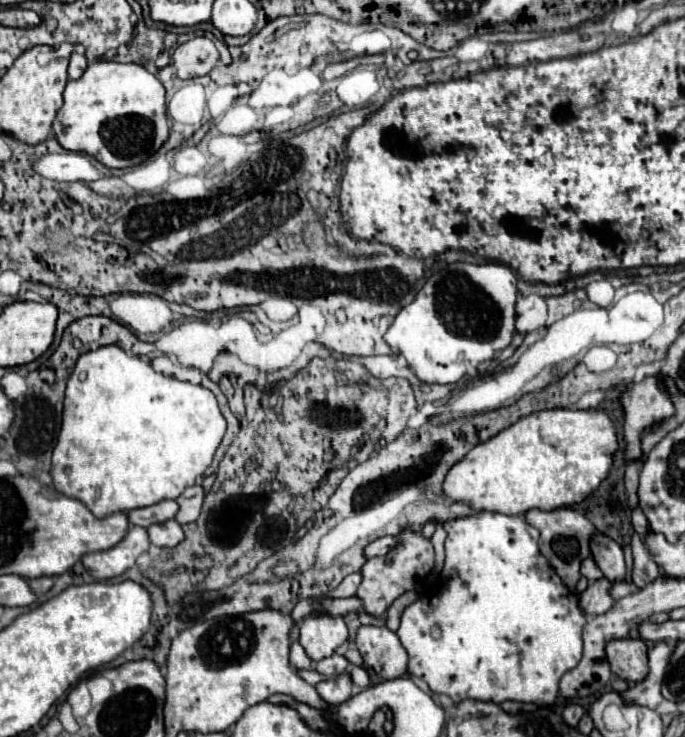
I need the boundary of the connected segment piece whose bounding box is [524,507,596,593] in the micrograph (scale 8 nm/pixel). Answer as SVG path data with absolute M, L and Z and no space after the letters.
M560 507L560 509L554 509L554 511L530 509L524 517L530 525L534 525L540 531L540 551L542 551L542 555L556 569L556 573L562 577L564 585L574 593L576 583L580 579L580 561L590 557L590 537L596 531L596 527L582 513L578 513L570 507Z

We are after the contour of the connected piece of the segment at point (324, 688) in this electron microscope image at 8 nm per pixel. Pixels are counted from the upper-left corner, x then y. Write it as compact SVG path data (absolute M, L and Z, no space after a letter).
M340 673L338 677L330 677L322 683L316 685L320 697L330 703L330 705L340 705L344 703L346 699L352 697L352 679L350 679L350 673Z

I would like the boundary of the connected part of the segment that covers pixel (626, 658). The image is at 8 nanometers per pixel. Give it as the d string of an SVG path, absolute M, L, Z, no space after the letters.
M616 639L606 643L612 673L624 681L642 681L648 675L648 647L642 639Z

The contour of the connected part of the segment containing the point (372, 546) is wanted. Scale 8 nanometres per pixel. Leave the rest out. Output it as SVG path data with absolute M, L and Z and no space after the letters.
M382 537L382 539L376 539L376 541L372 541L372 543L368 543L368 545L364 547L364 557L386 555L394 545L396 545L396 539L394 539L394 537Z

